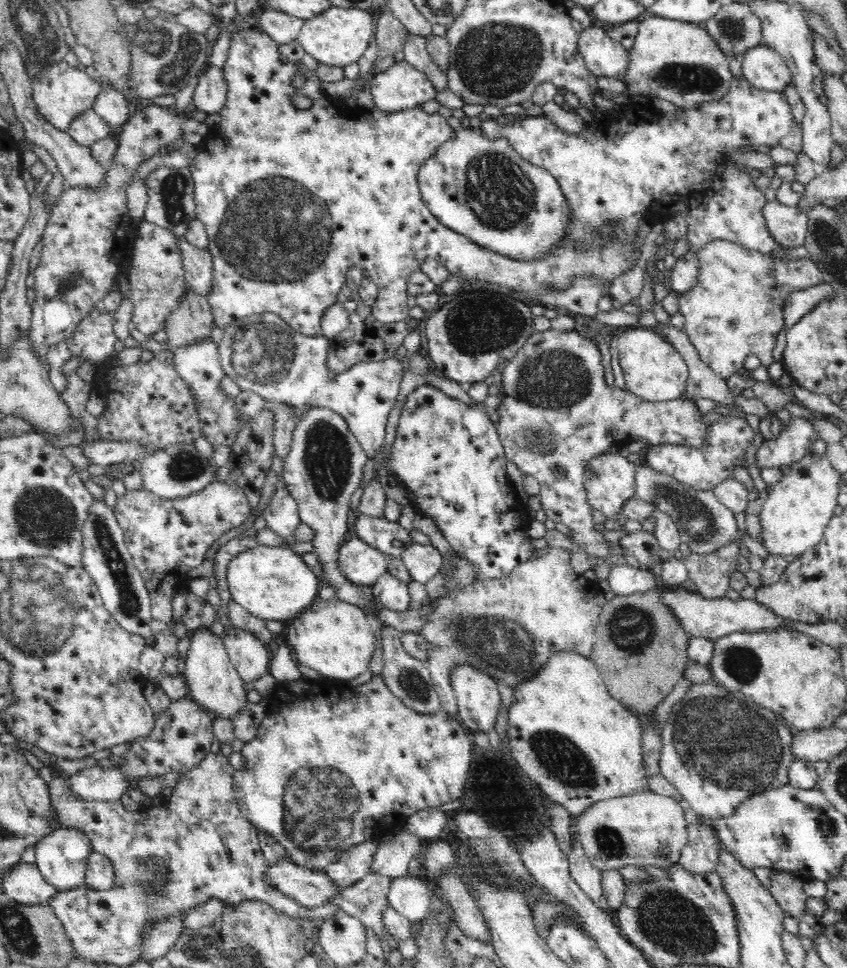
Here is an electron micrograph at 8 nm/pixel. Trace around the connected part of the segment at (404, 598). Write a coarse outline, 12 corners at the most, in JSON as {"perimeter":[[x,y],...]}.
{"perimeter":[[386,568],[370,586],[388,609],[406,611],[408,583]]}

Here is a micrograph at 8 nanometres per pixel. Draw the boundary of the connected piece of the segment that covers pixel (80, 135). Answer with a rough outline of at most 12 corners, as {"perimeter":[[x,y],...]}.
{"perimeter":[[92,110],[72,121],[69,136],[82,147],[111,136]]}

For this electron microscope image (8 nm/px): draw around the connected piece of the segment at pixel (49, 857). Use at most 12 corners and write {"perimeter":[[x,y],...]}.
{"perimeter":[[62,826],[34,845],[36,864],[60,891],[84,886],[93,846]]}

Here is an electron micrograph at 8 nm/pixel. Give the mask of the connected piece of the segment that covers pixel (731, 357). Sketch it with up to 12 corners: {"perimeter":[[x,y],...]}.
{"perimeter":[[734,242],[700,253],[678,296],[688,338],[721,378],[777,357],[812,260]]}

